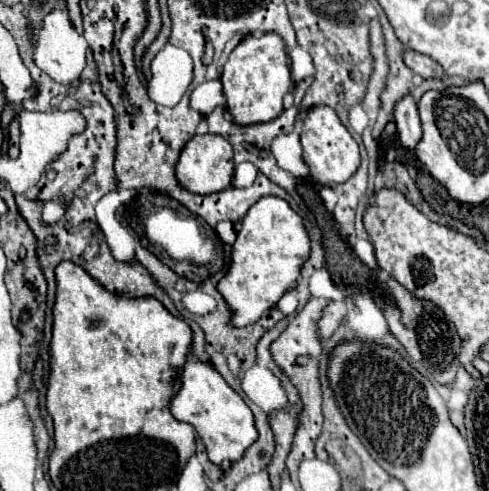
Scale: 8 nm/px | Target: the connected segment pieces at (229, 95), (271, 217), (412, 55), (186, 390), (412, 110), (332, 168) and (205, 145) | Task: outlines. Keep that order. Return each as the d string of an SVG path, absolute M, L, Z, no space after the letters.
M250 34L230 54L222 68L222 86L226 108L234 124L248 126L274 120L282 112L282 100L290 92L290 66L284 52L284 40L274 34Z
M274 196L260 198L246 212L230 250L228 272L216 284L230 308L230 326L254 324L266 310L276 306L280 296L296 284L308 252L310 240L302 226L302 218L288 206L288 202Z
M406 48L402 52L402 60L410 70L420 74L422 78L440 78L440 76L444 76L442 68L432 58L428 58L424 54L418 54L418 52L410 50L410 48Z
M184 362L180 374L180 390L170 398L170 412L176 420L194 426L206 446L210 462L214 464L222 464L224 460L240 460L244 450L258 438L250 408L208 362Z
M404 94L396 102L394 122L398 128L400 142L412 150L416 146L416 140L420 140L420 118L418 118L418 108L412 94Z
M316 106L306 112L306 118L302 120L300 142L303 149L302 157L306 166L310 168L310 176L314 182L322 186L336 186L340 182L346 182L360 166L360 152L356 140L342 126L336 112L328 106Z
M196 134L190 138L184 148L180 150L180 158L176 164L176 178L180 186L192 194L214 194L232 184L234 176L234 160L232 160L232 146L226 138L218 134Z

